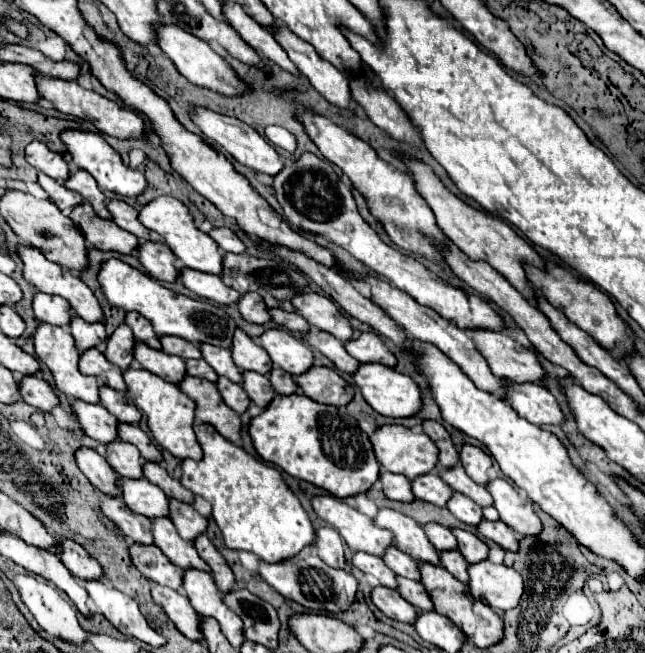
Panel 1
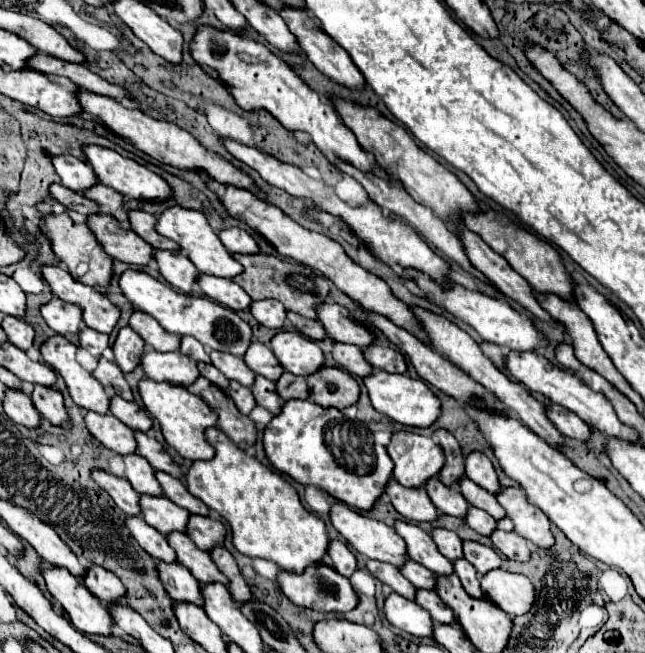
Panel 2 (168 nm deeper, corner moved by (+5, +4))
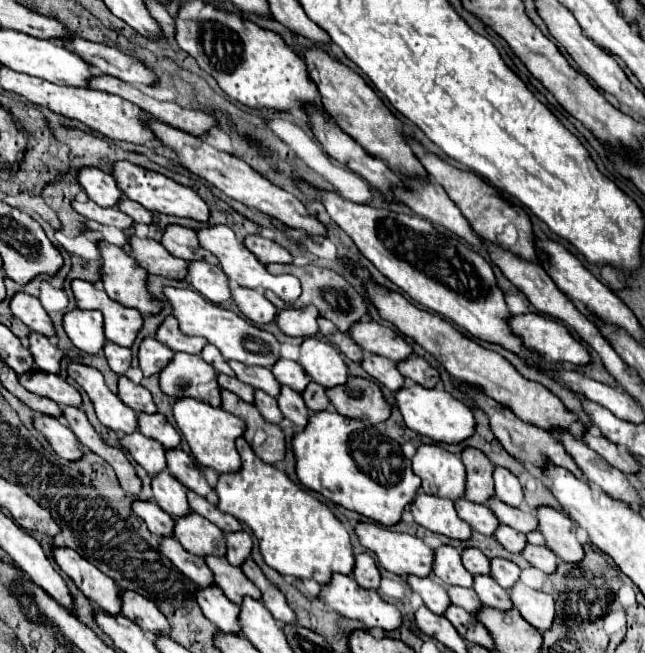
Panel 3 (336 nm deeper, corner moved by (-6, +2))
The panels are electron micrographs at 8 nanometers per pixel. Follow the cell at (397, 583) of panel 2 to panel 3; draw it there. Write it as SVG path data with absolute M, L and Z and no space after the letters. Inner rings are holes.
M405 578L405 580L411 586L411 590L423 598L425 606L431 612L445 616L445 610L451 606L451 600L449 600L447 588L443 584L437 584L431 578Z

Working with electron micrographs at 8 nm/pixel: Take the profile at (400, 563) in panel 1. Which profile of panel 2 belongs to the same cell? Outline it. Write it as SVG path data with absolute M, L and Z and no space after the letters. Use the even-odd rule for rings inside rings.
M410 558L404 560L404 566L400 566L400 572L402 572L402 576L408 578L416 588L428 588L428 590L432 590L434 584L436 584L436 576L434 576L428 568L416 564L416 562L410 560Z

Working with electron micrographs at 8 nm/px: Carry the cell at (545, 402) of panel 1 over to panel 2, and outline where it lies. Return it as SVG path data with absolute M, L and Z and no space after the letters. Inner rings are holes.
M548 402L544 404L544 410L546 410L546 418L564 434L564 436L570 436L574 440L580 440L580 442L586 442L590 438L590 428L584 420L580 420L574 412L570 412L568 408L560 406L560 404L554 404L554 402Z

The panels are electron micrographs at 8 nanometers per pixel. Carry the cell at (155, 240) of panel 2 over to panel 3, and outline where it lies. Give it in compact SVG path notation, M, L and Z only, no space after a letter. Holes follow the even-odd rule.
M167 226L161 244L173 256L179 256L179 258L183 258L187 262L205 260L205 262L211 262L211 264L219 264L217 258L211 252L207 252L205 248L199 246L199 240L197 240L195 232L189 230L189 228L183 228L183 226Z

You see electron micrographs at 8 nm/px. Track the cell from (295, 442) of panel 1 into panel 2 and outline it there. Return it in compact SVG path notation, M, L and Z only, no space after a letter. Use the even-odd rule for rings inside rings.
M288 400L280 414L276 414L264 428L262 434L264 452L270 460L270 464L282 472L294 478L300 484L312 484L322 490L326 490L336 500L350 504L358 510L370 510L374 500L384 492L384 486L392 474L392 460L386 452L386 448L378 442L374 442L372 432L366 428L364 422L346 418L336 408L322 408L318 404L312 404L310 400Z

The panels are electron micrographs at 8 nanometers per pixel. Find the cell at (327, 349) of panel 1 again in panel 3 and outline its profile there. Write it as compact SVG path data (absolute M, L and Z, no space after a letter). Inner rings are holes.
M367 354L363 358L361 366L363 366L363 370L369 376L373 376L377 382L381 382L383 386L387 386L391 392L397 392L403 386L407 386L403 374L397 370L397 364L391 362L391 360L387 360L387 358L383 358L383 356L375 356L375 354L369 356Z

